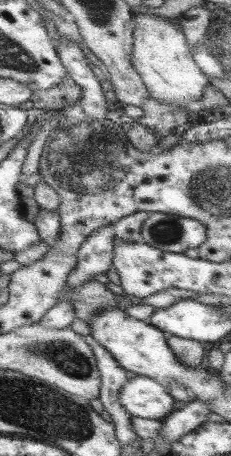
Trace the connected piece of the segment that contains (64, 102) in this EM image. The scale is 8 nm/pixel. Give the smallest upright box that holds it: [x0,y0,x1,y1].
[30,75,82,111]

